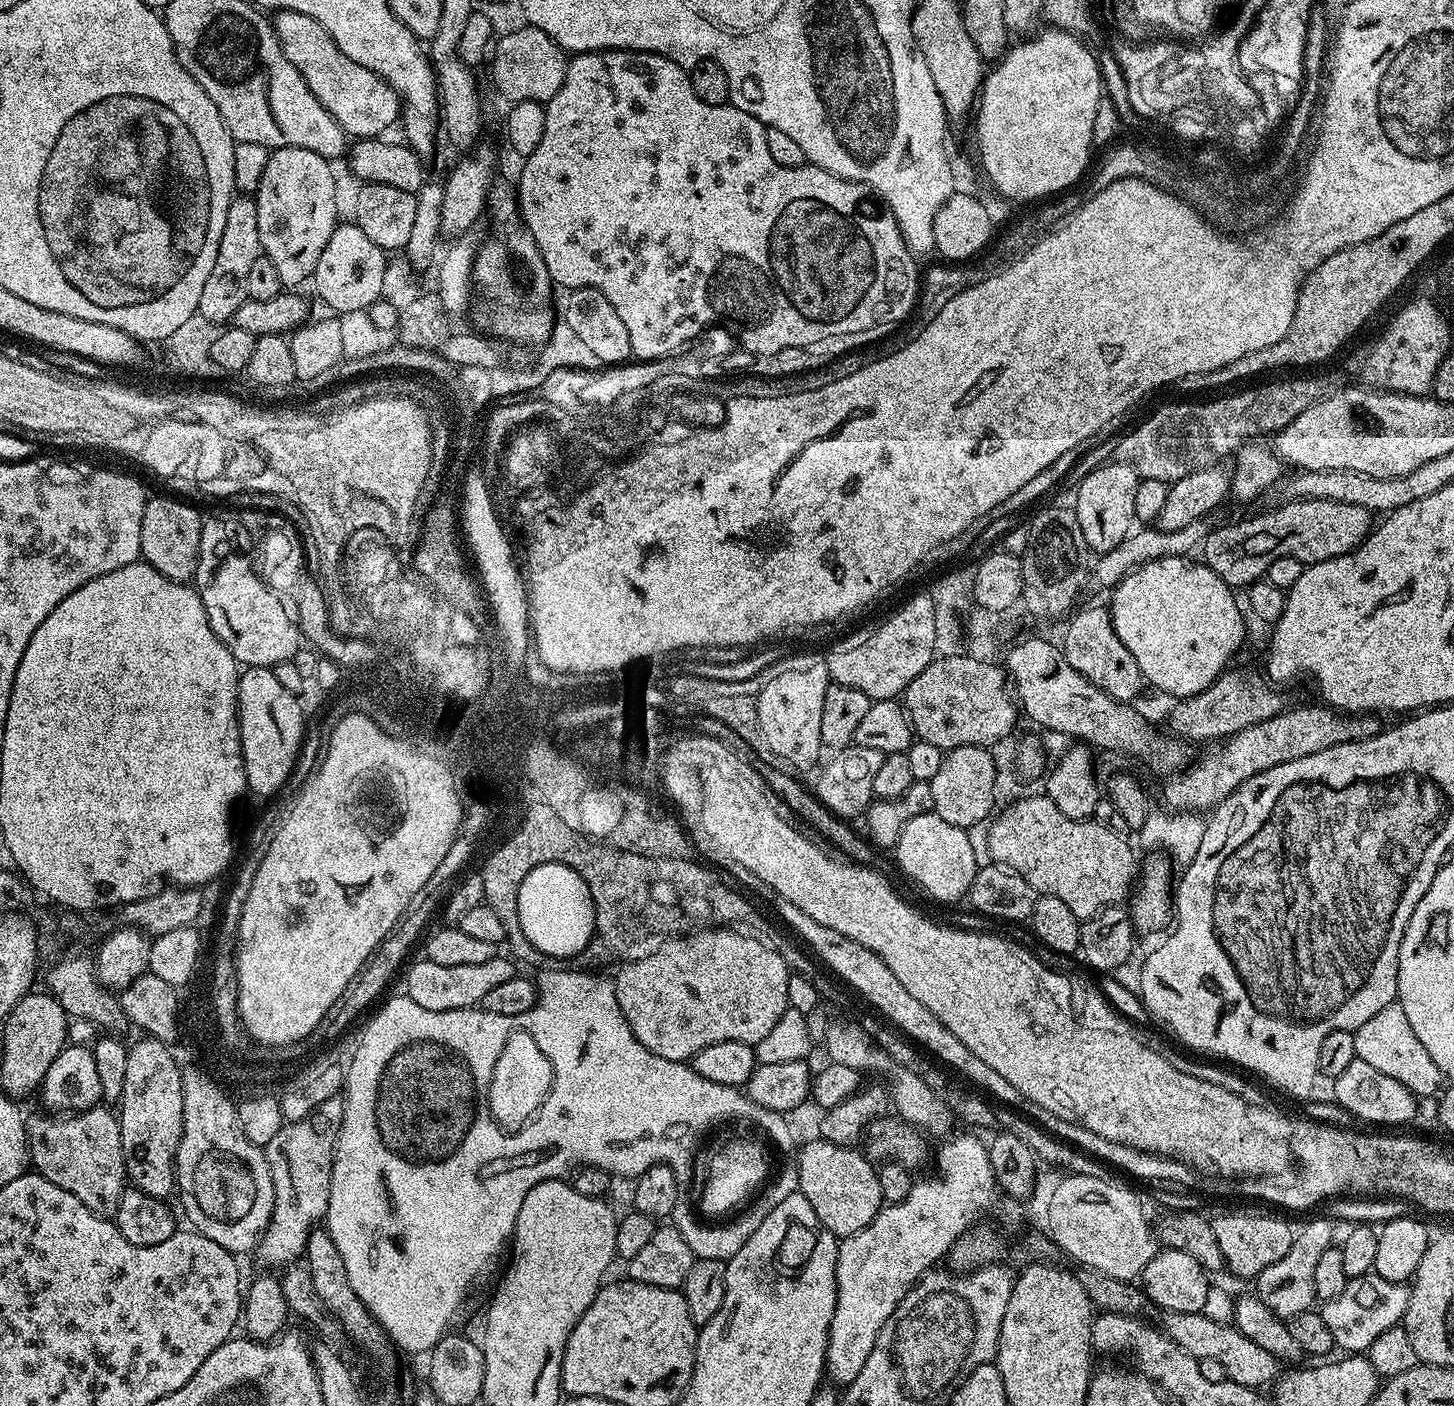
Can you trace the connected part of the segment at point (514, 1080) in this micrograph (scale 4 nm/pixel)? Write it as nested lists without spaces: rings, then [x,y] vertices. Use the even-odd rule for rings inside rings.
[[[519,1028],[513,1029],[503,1043],[488,1087],[488,1105],[495,1123],[504,1131],[519,1131],[544,1104],[552,1082],[553,1068],[533,1036]]]

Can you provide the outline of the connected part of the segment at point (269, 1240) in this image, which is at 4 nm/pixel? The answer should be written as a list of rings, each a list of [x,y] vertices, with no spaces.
[[[343,1099],[327,1100],[306,1118],[285,1123],[278,1134],[274,1134],[274,1138],[263,1145],[270,1178],[273,1179],[273,1212],[254,1252],[260,1255],[262,1263],[272,1268],[280,1270],[301,1259],[308,1247],[308,1236],[318,1222],[328,1215],[332,1159],[343,1113]]]

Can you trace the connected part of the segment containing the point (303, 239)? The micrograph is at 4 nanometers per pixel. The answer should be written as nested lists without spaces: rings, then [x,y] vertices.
[[[278,148],[269,155],[254,199],[258,206],[258,238],[263,255],[274,262],[285,289],[296,290],[313,279],[322,250],[338,225],[329,160],[305,148]]]

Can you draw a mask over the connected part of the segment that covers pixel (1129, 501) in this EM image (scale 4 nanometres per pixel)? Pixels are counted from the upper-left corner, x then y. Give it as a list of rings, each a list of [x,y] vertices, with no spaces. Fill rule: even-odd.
[[[1119,462],[1104,464],[1084,476],[1076,492],[1074,511],[1078,526],[1082,526],[1082,538],[1086,538],[1093,553],[1103,554],[1118,546],[1133,531],[1137,523],[1134,514],[1134,497],[1140,485],[1140,475],[1130,466]]]

